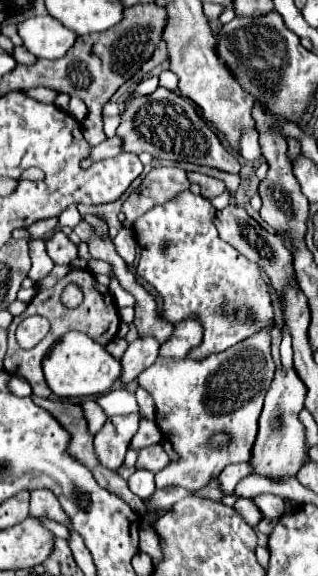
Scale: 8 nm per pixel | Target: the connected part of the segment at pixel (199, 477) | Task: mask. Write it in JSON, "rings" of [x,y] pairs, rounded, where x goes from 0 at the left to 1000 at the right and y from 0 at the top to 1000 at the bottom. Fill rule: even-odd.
{"rings":[[[818,575],[799,585],[780,585],[774,592],[698,609],[654,616],[642,623],[509,623],[497,620],[478,637],[447,644],[434,651],[434,665],[447,675],[459,675],[491,700],[497,720],[491,734],[509,748],[509,755],[541,769],[547,783],[560,786],[553,800],[535,800],[503,821],[491,821],[491,849],[522,845],[585,845],[604,852],[623,852],[648,845],[660,835],[686,832],[686,825],[704,818],[723,804],[767,804],[786,797],[792,769],[805,762],[811,748],[811,724],[824,714],[824,689],[836,686],[836,675],[849,672],[849,661],[862,658],[862,627],[849,616],[849,575]],[[679,752],[704,752],[723,759],[723,766],[698,776],[667,776],[660,762]]]}

